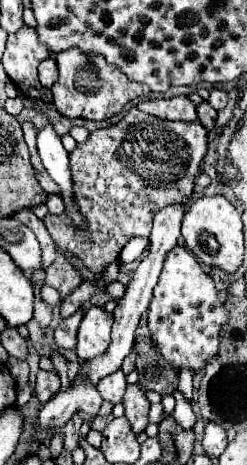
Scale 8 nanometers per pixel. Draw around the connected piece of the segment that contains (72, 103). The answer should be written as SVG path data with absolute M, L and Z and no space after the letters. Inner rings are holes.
M67 49L55 55L59 65L59 79L51 87L53 105L63 117L85 117L91 121L103 121L117 115L123 105L131 99L145 97L151 93L147 85L139 85L137 81L127 79L115 65L109 65L103 55L83 53L79 49Z

